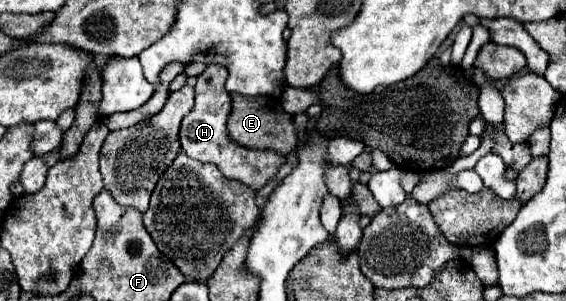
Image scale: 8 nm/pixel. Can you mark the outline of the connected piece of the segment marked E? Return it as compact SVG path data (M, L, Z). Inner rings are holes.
M233 93L233 111L229 117L231 139L249 149L273 149L281 155L297 147L297 127L289 113L283 113L281 101L275 97L243 97Z

